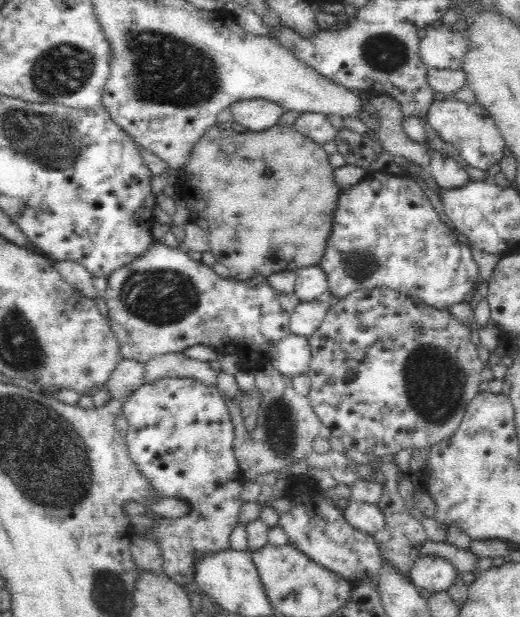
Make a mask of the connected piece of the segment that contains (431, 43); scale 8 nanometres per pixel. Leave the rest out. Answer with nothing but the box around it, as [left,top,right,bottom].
[419,19,468,70]

